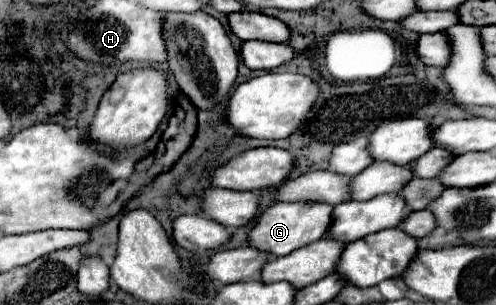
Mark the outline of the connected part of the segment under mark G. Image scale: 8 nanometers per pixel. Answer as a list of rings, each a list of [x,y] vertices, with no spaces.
[[[298,201],[298,203],[276,203],[274,207],[266,209],[258,223],[254,225],[252,233],[250,233],[250,245],[260,249],[260,251],[268,251],[274,257],[282,257],[288,255],[300,247],[306,247],[310,243],[320,241],[328,229],[330,229],[330,219],[332,219],[332,209],[326,203],[306,203],[306,201]]]

